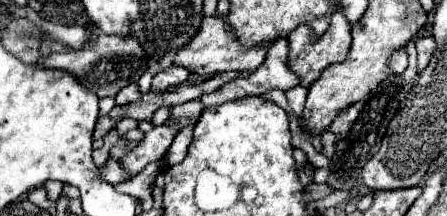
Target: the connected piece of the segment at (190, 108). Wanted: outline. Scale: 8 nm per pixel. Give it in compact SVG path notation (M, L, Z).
M196 99L196 101L184 103L184 105L172 107L172 117L170 117L170 119L180 121L180 123L182 123L180 127L184 127L184 125L188 125L188 123L196 123L196 121L200 119L202 109L204 109L204 107L202 107L202 105L198 103L198 99Z

